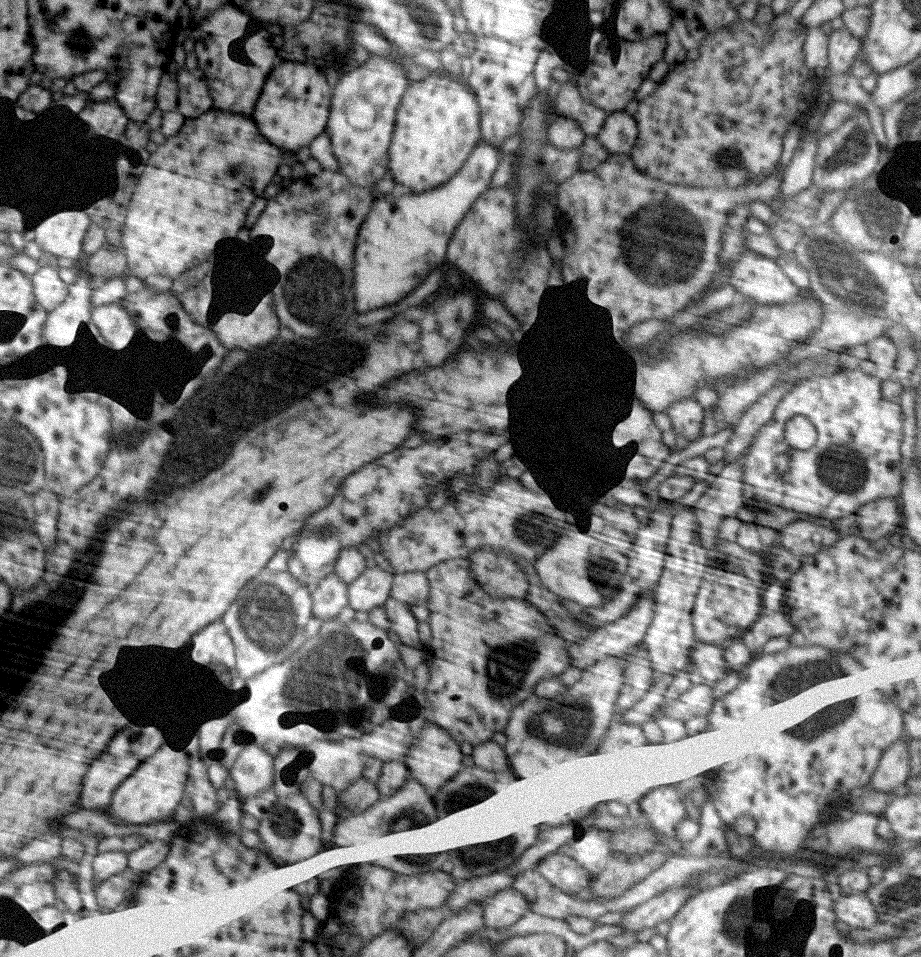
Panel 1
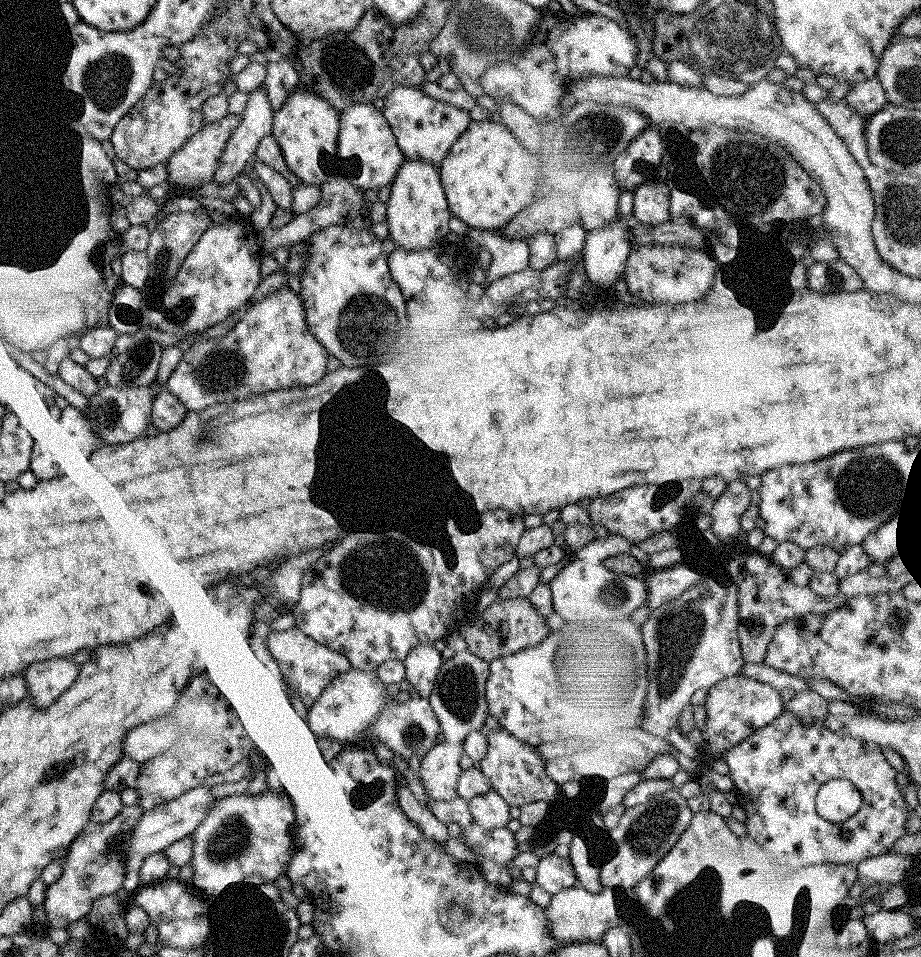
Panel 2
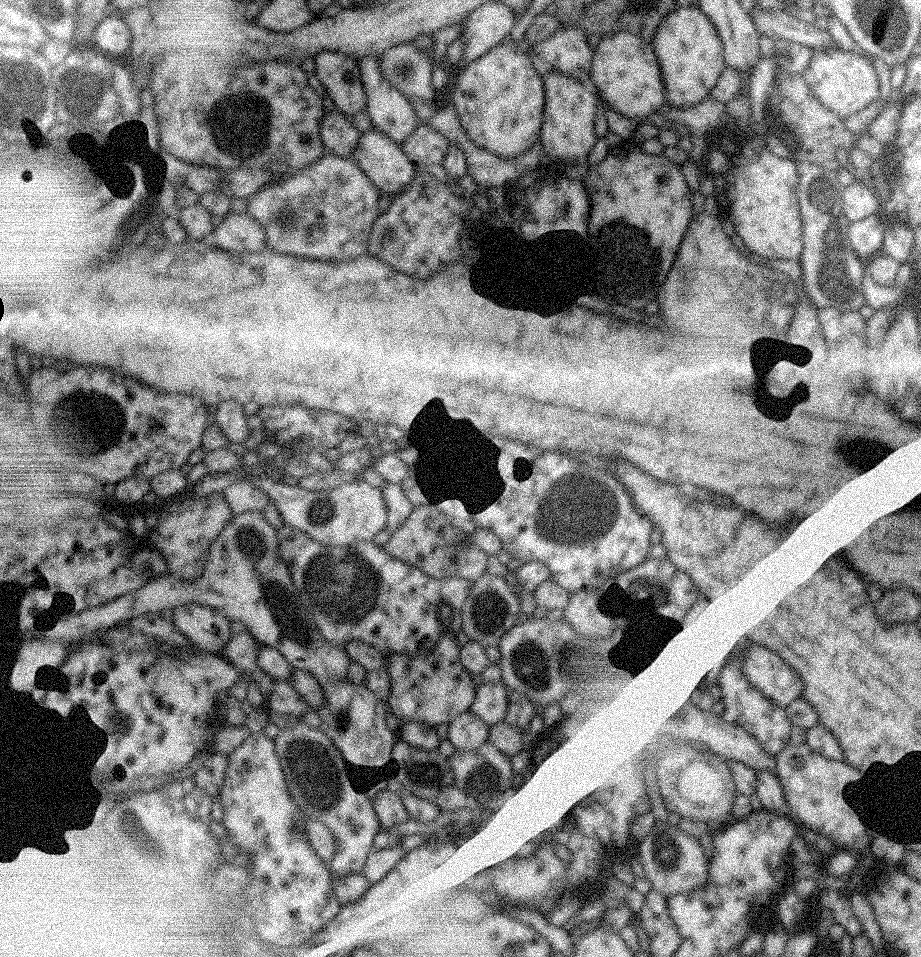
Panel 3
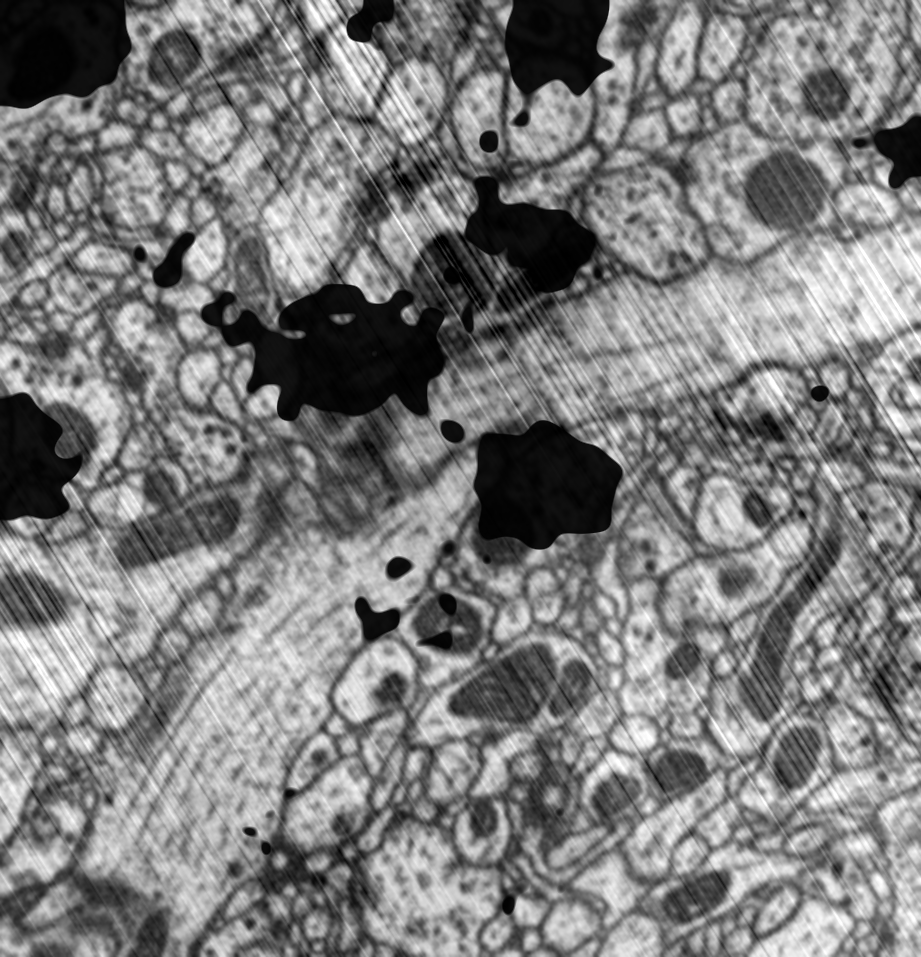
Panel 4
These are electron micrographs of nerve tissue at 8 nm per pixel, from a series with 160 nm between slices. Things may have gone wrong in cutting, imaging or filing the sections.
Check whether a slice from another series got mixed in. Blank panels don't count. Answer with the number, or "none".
none

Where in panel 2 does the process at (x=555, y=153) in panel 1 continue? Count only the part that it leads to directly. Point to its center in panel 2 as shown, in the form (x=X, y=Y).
(x=551, y=216)

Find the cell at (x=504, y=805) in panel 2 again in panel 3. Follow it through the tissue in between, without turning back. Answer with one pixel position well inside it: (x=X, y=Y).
(x=468, y=732)

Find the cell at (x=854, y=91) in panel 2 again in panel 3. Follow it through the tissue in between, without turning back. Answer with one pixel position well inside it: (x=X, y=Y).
(x=112, y=37)

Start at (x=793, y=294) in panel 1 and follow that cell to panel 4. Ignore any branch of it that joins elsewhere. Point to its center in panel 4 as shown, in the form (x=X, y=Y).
(x=867, y=204)

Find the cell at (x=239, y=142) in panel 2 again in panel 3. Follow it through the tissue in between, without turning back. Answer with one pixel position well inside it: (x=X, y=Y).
(x=717, y=0)

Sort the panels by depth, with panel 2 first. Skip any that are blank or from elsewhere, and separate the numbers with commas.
2, 3, 4, 1

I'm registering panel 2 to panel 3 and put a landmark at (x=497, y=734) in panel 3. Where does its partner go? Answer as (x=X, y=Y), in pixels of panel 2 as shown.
(x=444, y=807)

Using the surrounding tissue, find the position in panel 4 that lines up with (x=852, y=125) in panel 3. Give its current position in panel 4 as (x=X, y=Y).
(x=216, y=169)

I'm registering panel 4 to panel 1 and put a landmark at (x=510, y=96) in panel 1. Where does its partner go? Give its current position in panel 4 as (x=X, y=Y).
(x=618, y=72)

